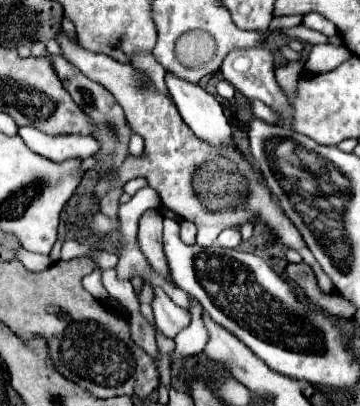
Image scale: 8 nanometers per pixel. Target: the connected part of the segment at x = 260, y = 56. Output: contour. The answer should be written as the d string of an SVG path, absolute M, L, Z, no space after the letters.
M260 44L256 48L248 48L248 50L234 50L230 52L224 62L222 62L222 76L236 88L240 90L244 96L248 98L256 98L256 100L262 100L266 106L270 106L274 112L278 112L282 118L290 118L292 116L292 106L286 98L286 94L280 90L280 86L276 84L276 78L274 78L274 64L272 64L272 54L270 50Z

